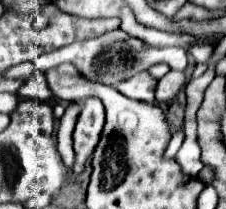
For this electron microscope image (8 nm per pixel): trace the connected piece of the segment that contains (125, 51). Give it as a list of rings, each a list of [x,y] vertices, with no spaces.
[[[121,28],[119,30],[111,30],[105,32],[101,36],[89,38],[85,42],[73,42],[69,46],[63,46],[61,50],[53,50],[49,54],[43,54],[37,58],[37,70],[47,72],[63,62],[73,64],[85,78],[93,80],[93,82],[101,82],[107,86],[115,86],[117,82],[131,78],[137,72],[145,72],[149,66],[153,64],[167,64],[171,70],[185,70],[187,68],[187,52],[185,50],[177,50],[177,48],[153,48],[153,46],[145,46],[145,42],[141,42],[139,38],[133,38],[129,34],[125,34]]]

